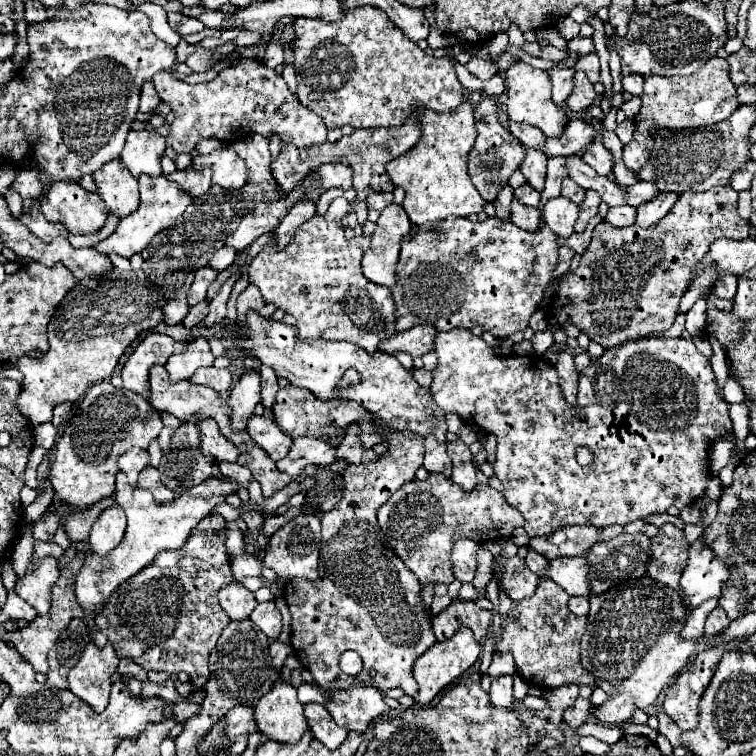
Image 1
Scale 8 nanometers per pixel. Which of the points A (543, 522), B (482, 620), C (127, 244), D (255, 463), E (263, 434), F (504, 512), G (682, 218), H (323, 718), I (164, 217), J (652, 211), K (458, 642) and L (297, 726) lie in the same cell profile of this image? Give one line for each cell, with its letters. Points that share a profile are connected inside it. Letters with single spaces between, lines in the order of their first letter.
A
B
C I
D
E
F
G
H
J
K
L

